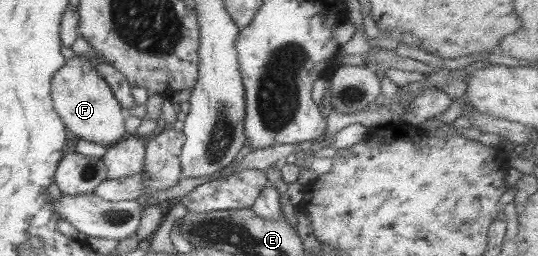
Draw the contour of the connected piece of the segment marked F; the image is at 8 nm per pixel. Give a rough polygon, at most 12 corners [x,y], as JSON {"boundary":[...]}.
{"boundary":[[85,56],[53,75],[55,112],[76,139],[108,147],[127,114]]}

